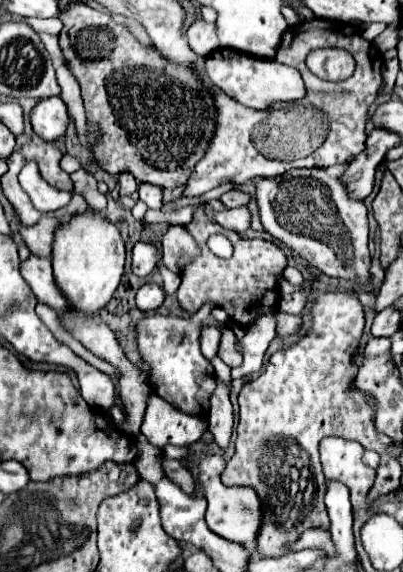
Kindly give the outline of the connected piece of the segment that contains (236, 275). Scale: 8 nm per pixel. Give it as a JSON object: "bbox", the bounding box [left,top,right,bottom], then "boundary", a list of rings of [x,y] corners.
{"bbox":[176,207,300,337],"boundary":[[[200,207],[194,213],[194,219],[186,225],[186,229],[192,233],[192,237],[196,241],[206,241],[212,233],[222,233],[232,241],[234,247],[234,255],[230,259],[220,259],[214,253],[208,251],[208,247],[202,243],[202,255],[198,257],[198,261],[192,261],[190,265],[186,265],[186,269],[180,273],[182,283],[176,291],[176,297],[180,301],[180,307],[188,313],[196,313],[200,309],[200,305],[208,299],[216,301],[218,307],[226,309],[226,313],[230,315],[232,321],[236,321],[242,327],[248,327],[250,323],[254,323],[254,315],[260,313],[274,313],[278,319],[278,335],[286,337],[298,331],[300,327],[300,319],[294,315],[286,315],[280,313],[278,309],[274,309],[272,305],[278,301],[278,283],[276,283],[276,273],[282,273],[284,267],[288,265],[282,249],[270,241],[262,241],[262,239],[242,239],[238,233],[222,229],[220,225],[216,225],[214,221],[208,219],[208,215],[204,213],[204,207]]]}

